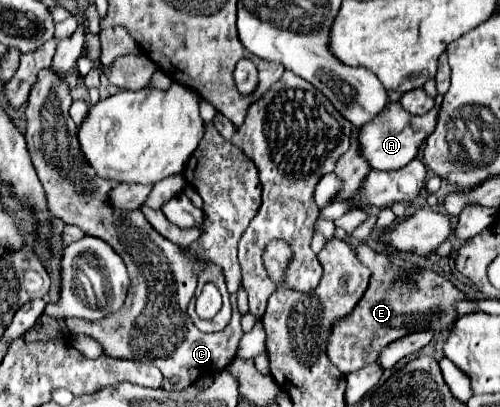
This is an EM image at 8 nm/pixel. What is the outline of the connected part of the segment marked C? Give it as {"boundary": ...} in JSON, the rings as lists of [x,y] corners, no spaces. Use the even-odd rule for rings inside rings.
{"boundary":[[[50,67],[40,71],[36,83],[32,85],[30,91],[30,99],[26,105],[26,119],[28,119],[28,127],[26,127],[26,143],[28,143],[28,151],[34,163],[34,169],[38,173],[38,179],[44,187],[46,193],[46,201],[48,201],[48,209],[52,211],[54,217],[62,219],[66,225],[76,225],[80,227],[84,233],[88,235],[96,235],[100,239],[104,239],[126,263],[128,267],[128,275],[130,275],[130,287],[128,287],[128,295],[124,301],[124,307],[120,307],[120,311],[106,315],[104,319],[98,321],[86,321],[86,319],[68,319],[66,325],[68,329],[78,335],[90,335],[94,337],[102,347],[104,353],[110,357],[118,357],[118,359],[138,359],[150,365],[156,365],[162,375],[164,375],[164,383],[162,387],[166,391],[172,391],[172,387],[188,387],[194,381],[198,381],[200,377],[214,377],[220,371],[224,371],[236,357],[238,351],[238,343],[244,335],[242,327],[240,327],[240,313],[238,313],[237,296],[231,295],[230,302],[232,306],[232,319],[228,323],[228,327],[224,331],[218,333],[202,333],[194,327],[194,323],[190,321],[188,313],[186,313],[186,305],[190,301],[190,297],[194,295],[196,289],[196,277],[198,277],[198,267],[194,263],[190,263],[180,249],[164,239],[142,215],[140,209],[134,211],[116,211],[116,207],[112,207],[112,203],[108,203],[108,191],[112,189],[112,183],[108,179],[100,179],[96,175],[96,171],[92,171],[92,165],[88,163],[88,159],[84,159],[84,153],[80,151],[78,145],[78,133],[76,133],[76,125],[72,121],[72,117],[68,115],[68,109],[72,105],[72,95],[70,95],[70,87],[64,81],[62,75],[56,75]],[[172,377],[178,377],[180,381],[176,385],[170,383]]]}

